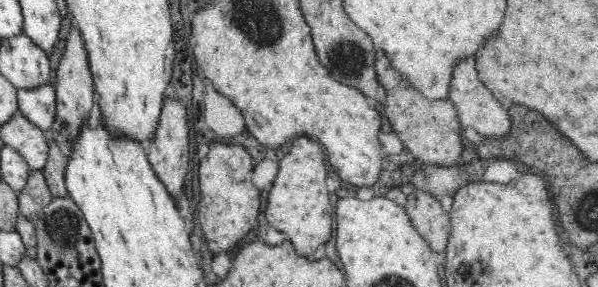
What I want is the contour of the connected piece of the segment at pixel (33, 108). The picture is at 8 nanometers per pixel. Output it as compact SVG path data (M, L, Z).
M43 84L33 89L16 88L19 112L33 125L46 132L55 122L56 91Z

